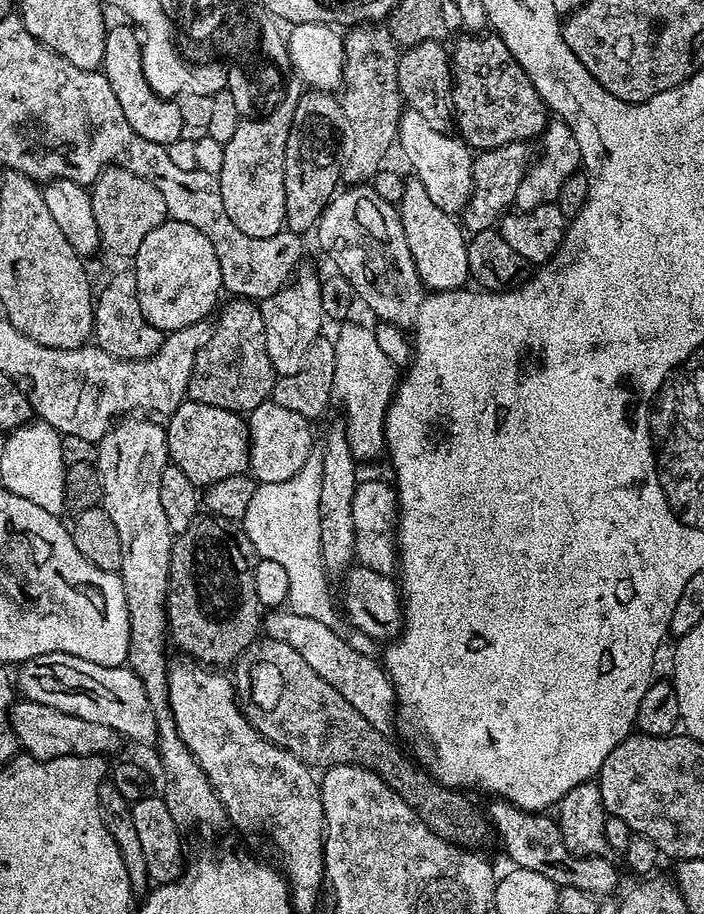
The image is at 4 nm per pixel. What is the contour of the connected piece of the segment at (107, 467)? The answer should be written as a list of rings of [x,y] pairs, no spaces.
[[[124,418],[112,425],[112,429],[99,441],[96,450],[96,469],[102,478],[102,506],[106,514],[110,514],[110,522],[118,530],[118,538],[122,538],[122,562],[119,577],[126,590],[126,606],[130,614],[130,646],[128,647],[127,667],[142,682],[146,690],[146,698],[150,698],[150,706],[156,719],[155,751],[160,751],[160,764],[164,767],[164,789],[162,795],[170,815],[181,830],[188,830],[191,824],[205,824],[208,828],[220,828],[229,823],[228,812],[223,802],[212,789],[212,783],[206,778],[202,766],[190,754],[186,742],[182,742],[182,734],[178,734],[178,726],[174,722],[174,714],[168,705],[168,567],[172,557],[172,541],[174,533],[170,530],[170,522],[166,522],[166,513],[162,511],[162,497],[158,490],[160,472],[170,462],[168,459],[168,433],[163,423],[152,418]]]

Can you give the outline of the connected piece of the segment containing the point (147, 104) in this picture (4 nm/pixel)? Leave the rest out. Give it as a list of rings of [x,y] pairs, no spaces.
[[[113,23],[106,34],[102,65],[104,77],[110,82],[110,90],[114,90],[114,95],[122,106],[122,114],[126,114],[126,122],[130,122],[132,129],[150,142],[167,146],[185,135],[182,110],[178,110],[176,100],[163,100],[158,94],[154,94],[154,90],[150,90],[146,74],[142,74],[141,37],[131,23],[123,23]]]

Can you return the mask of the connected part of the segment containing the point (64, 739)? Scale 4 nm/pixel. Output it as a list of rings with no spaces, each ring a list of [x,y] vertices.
[[[23,698],[13,703],[10,713],[12,733],[16,735],[17,745],[35,760],[53,760],[59,756],[81,758],[84,755],[111,754],[122,743],[119,732],[109,724],[86,722],[86,718],[78,718],[74,714],[62,714],[54,710],[54,706],[39,704]]]

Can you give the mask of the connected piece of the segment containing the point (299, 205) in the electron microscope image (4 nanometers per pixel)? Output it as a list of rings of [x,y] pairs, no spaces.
[[[304,90],[298,98],[298,106],[294,106],[294,118],[290,122],[290,134],[286,138],[284,163],[284,222],[287,231],[311,233],[320,223],[320,216],[326,210],[326,206],[341,187],[348,123],[343,103],[334,97],[336,96],[331,91]]]

